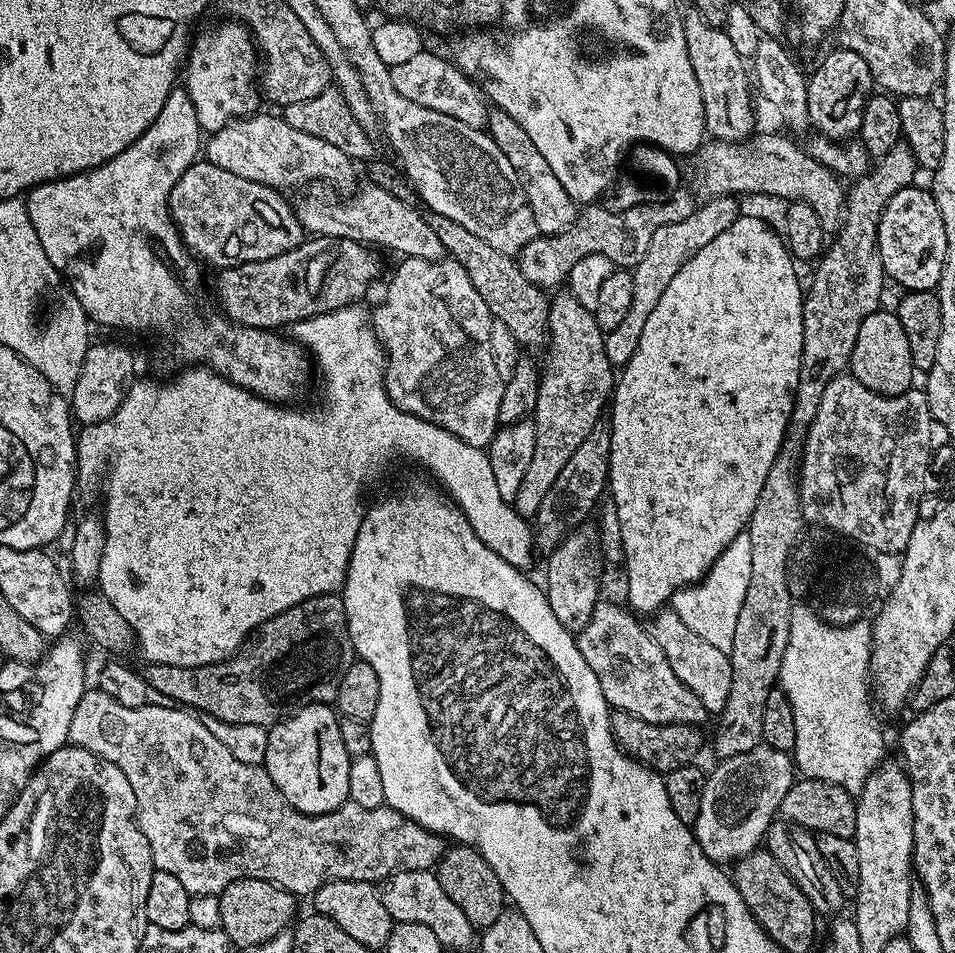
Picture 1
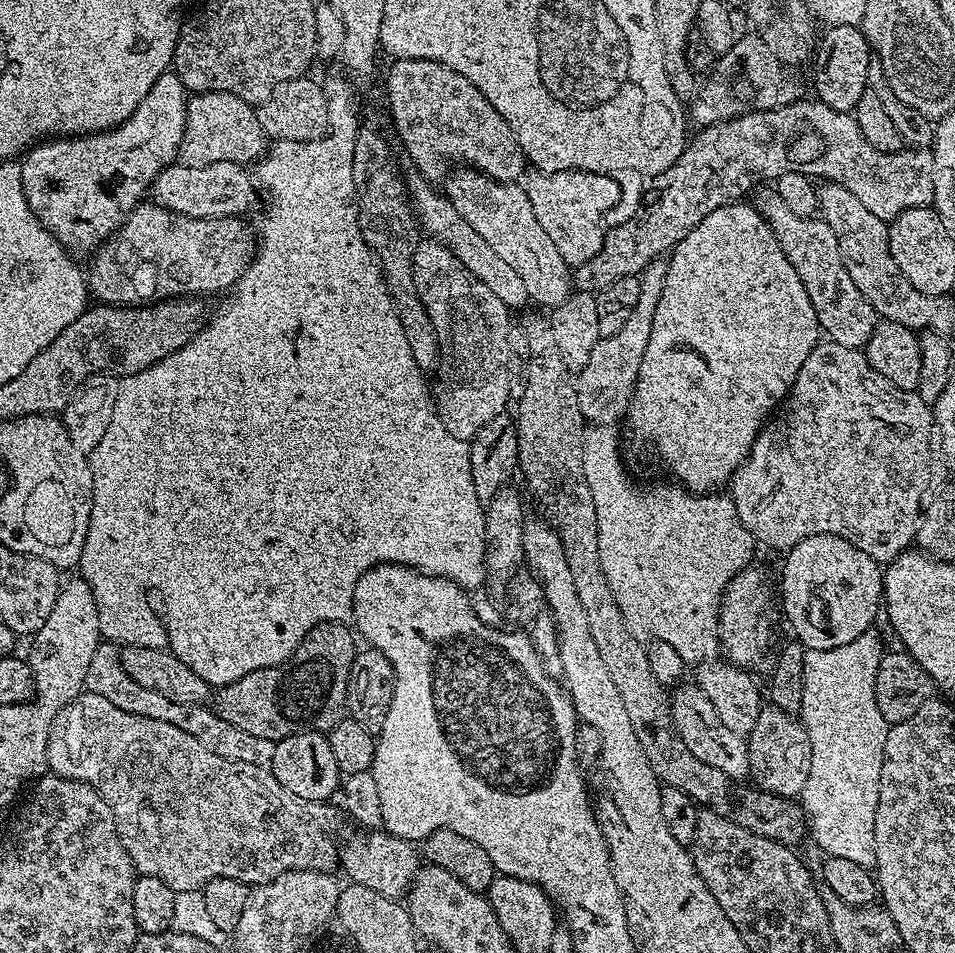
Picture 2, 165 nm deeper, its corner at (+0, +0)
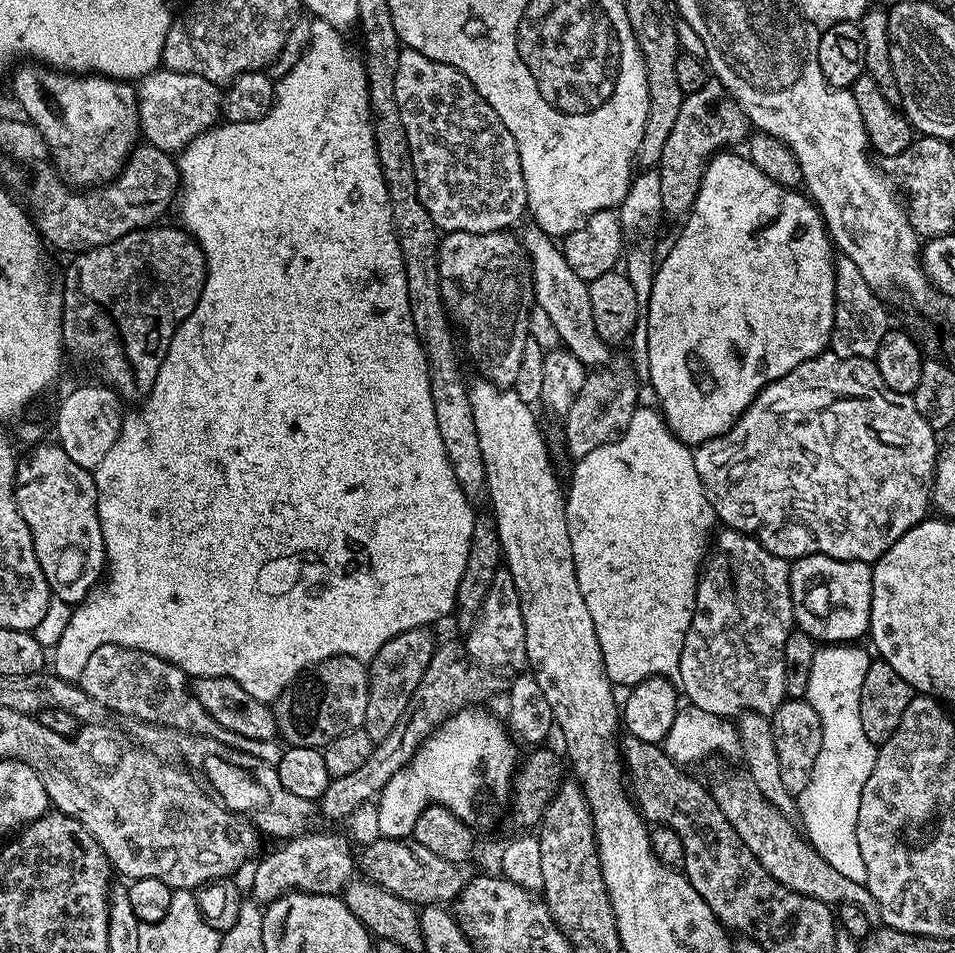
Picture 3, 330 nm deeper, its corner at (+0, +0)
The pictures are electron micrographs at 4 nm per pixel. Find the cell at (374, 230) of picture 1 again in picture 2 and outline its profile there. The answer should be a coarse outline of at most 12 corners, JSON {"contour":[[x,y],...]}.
{"contour":[[173,162],[150,189],[190,218],[244,214],[257,189],[234,162]]}

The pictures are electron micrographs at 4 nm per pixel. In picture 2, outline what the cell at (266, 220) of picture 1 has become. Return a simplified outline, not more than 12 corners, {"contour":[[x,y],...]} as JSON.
{"contour":[[141,202],[95,249],[87,290],[139,306],[231,289],[243,219]]}

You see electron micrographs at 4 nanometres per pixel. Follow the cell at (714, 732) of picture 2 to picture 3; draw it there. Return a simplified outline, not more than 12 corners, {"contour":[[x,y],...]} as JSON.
{"contour":[[748,775],[710,791],[782,886],[853,904],[881,923],[868,885],[827,864]]}

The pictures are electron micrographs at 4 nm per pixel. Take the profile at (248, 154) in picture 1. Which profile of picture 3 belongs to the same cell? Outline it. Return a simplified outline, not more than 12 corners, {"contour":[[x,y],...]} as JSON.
{"contour":[[161,67],[135,93],[141,137],[169,154],[217,127],[221,89]]}

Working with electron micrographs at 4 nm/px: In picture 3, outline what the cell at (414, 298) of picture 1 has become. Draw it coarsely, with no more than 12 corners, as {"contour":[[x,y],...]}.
{"contour":[[447,233],[444,310],[479,375],[512,388],[534,305],[519,235]]}

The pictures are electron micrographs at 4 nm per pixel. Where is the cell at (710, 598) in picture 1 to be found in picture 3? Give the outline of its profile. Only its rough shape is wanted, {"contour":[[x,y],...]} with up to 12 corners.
{"contour":[[659,407],[564,513],[613,685],[679,677],[717,527]]}

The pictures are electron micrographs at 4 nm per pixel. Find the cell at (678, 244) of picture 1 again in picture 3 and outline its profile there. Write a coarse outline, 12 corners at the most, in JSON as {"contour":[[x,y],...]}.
{"contour":[[588,372],[563,421],[572,458],[619,436],[638,406],[635,374]]}

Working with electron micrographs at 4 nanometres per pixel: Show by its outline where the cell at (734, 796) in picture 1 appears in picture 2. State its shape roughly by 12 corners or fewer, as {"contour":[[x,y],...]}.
{"contour":[[768,702],[746,737],[763,791],[799,797],[810,734]]}

